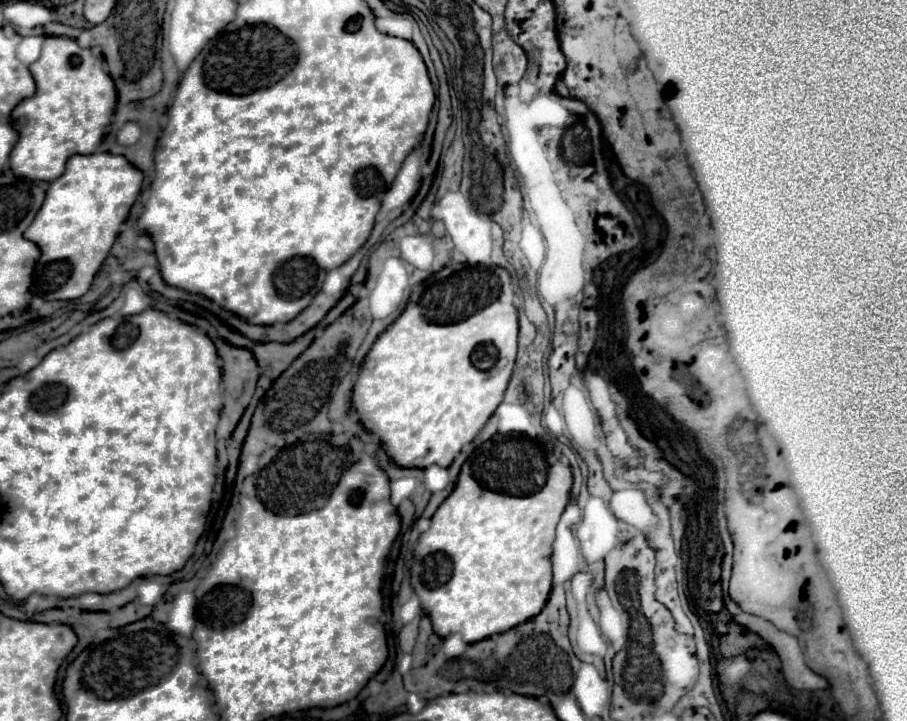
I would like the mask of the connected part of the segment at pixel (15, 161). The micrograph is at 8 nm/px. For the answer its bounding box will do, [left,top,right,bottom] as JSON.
[10,37,116,181]

